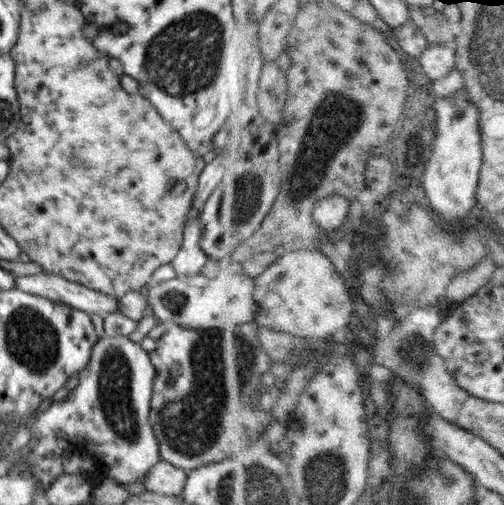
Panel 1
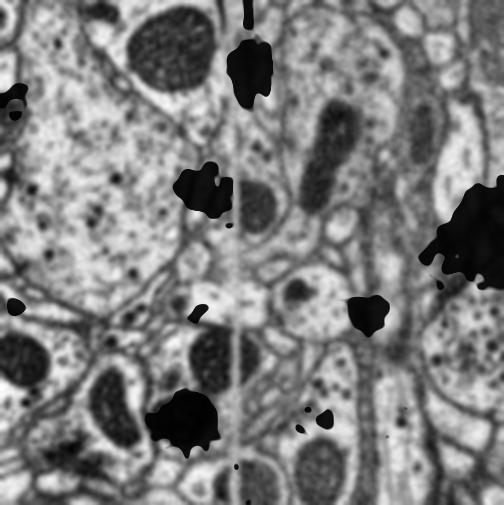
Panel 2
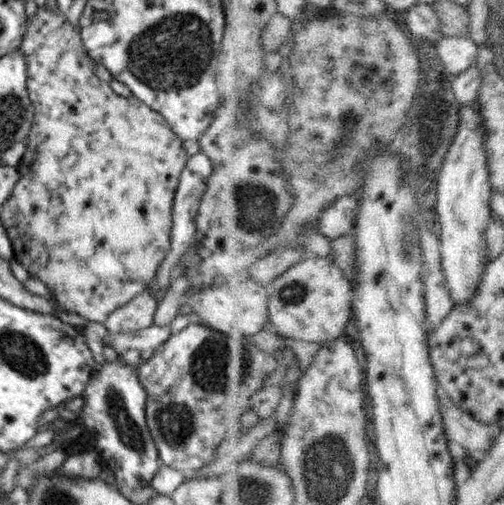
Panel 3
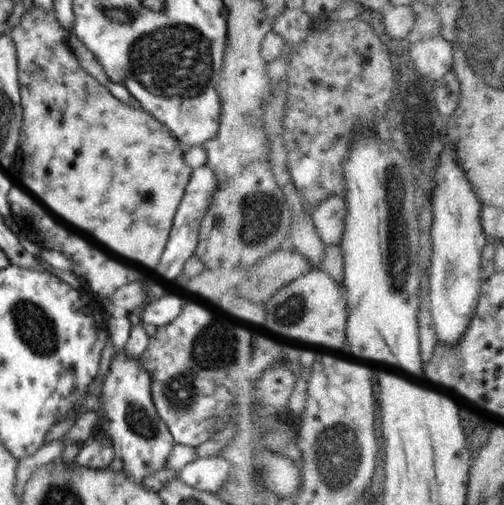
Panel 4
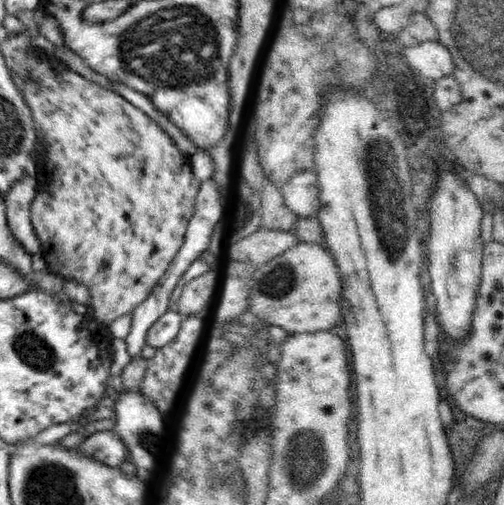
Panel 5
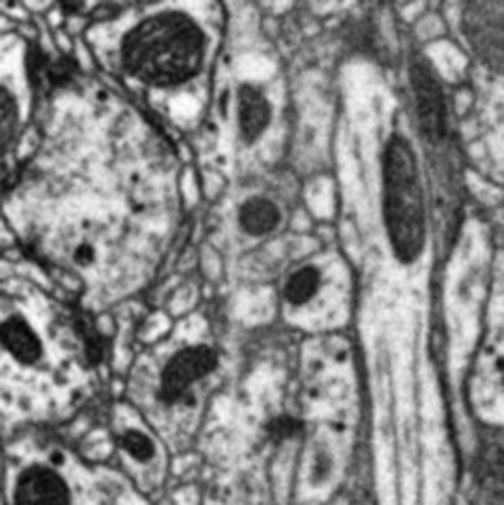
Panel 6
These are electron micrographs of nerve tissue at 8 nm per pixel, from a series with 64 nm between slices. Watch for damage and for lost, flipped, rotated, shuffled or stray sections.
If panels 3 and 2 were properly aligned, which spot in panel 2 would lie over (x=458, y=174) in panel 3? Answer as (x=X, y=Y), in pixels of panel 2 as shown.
(x=454, y=176)

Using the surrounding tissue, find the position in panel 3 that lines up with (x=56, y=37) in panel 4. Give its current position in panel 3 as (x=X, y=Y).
(x=63, y=47)

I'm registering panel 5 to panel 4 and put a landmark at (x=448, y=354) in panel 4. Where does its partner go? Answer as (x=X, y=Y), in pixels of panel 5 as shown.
(x=452, y=328)

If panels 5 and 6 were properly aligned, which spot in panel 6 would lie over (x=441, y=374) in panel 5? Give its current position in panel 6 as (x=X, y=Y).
(x=448, y=376)

